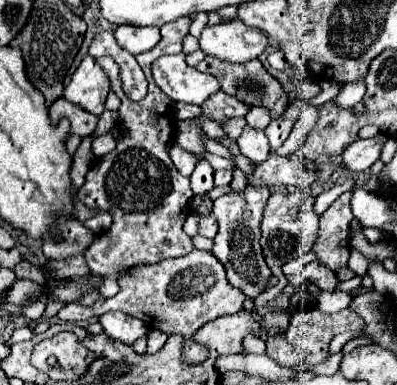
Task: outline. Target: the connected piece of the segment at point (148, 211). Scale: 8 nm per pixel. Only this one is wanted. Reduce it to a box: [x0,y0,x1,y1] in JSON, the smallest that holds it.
[78,17,194,277]

